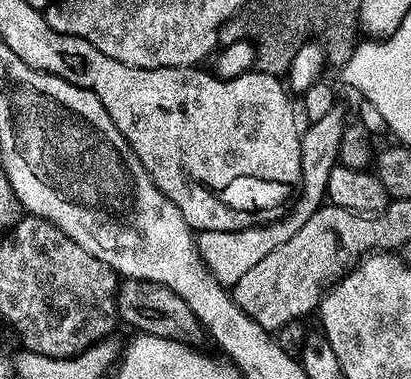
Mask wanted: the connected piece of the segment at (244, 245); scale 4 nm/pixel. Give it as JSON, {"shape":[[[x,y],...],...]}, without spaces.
{"shape":[[[330,109],[326,116],[311,122],[308,126],[310,128],[307,131],[305,128],[301,132],[302,180],[300,189],[302,189],[302,196],[298,200],[297,198],[293,200],[294,212],[291,215],[286,213],[274,222],[242,228],[239,231],[210,230],[197,234],[198,251],[201,253],[206,267],[220,280],[223,286],[233,287],[237,284],[240,277],[244,277],[244,274],[248,273],[248,269],[253,269],[263,257],[268,257],[268,253],[272,253],[272,249],[284,245],[284,241],[288,241],[292,237],[292,233],[296,233],[296,229],[300,229],[300,225],[304,225],[304,221],[308,221],[308,217],[312,217],[312,213],[316,213],[318,208],[323,206],[326,199],[328,177],[332,173],[332,169],[339,166],[340,163],[338,154],[340,153],[343,126],[344,120],[342,120],[341,113],[336,109]]]}

